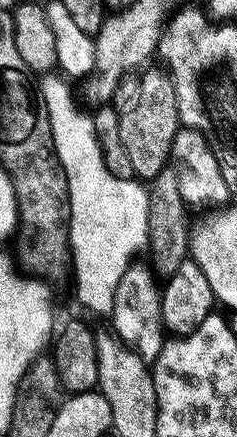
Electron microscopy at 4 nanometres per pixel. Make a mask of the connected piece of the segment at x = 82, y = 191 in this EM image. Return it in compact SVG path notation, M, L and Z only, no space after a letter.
M45 75L40 78L39 81L39 97L45 106L47 115L49 116L49 131L53 136L53 152L57 158L58 165L61 166L62 173L65 174L65 185L69 188L69 245L68 252L71 254L71 273L73 269L73 289L77 292L77 301L85 309L90 309L93 313L105 313L105 315L112 314L113 312L113 296L115 295L115 289L119 287L119 281L123 279L125 272L130 269L130 266L134 264L135 259L133 256L137 252L144 250L149 243L149 194L146 186L142 184L140 180L134 179L128 181L127 179L119 179L115 175L111 175L111 171L107 171L107 167L103 163L103 155L101 154L101 148L97 142L97 136L95 135L95 127L93 126L93 118L87 112L77 106L77 101L73 98L73 93L69 90L70 82L61 75Z

